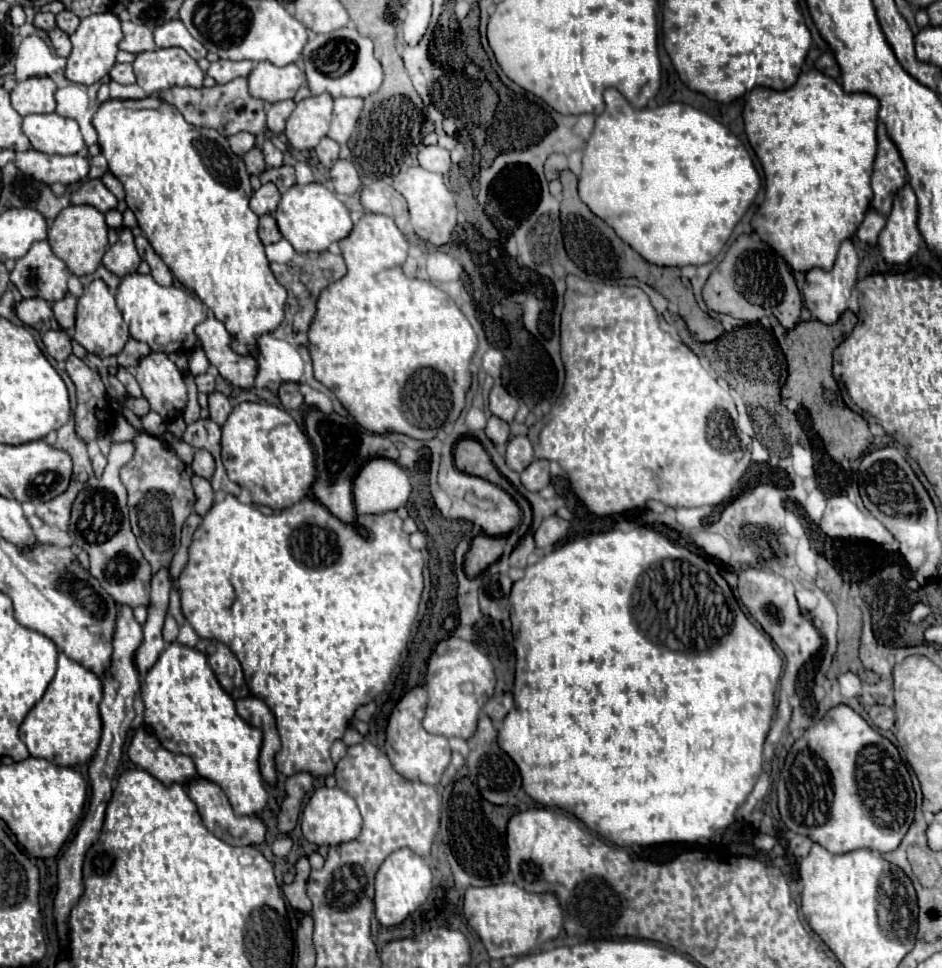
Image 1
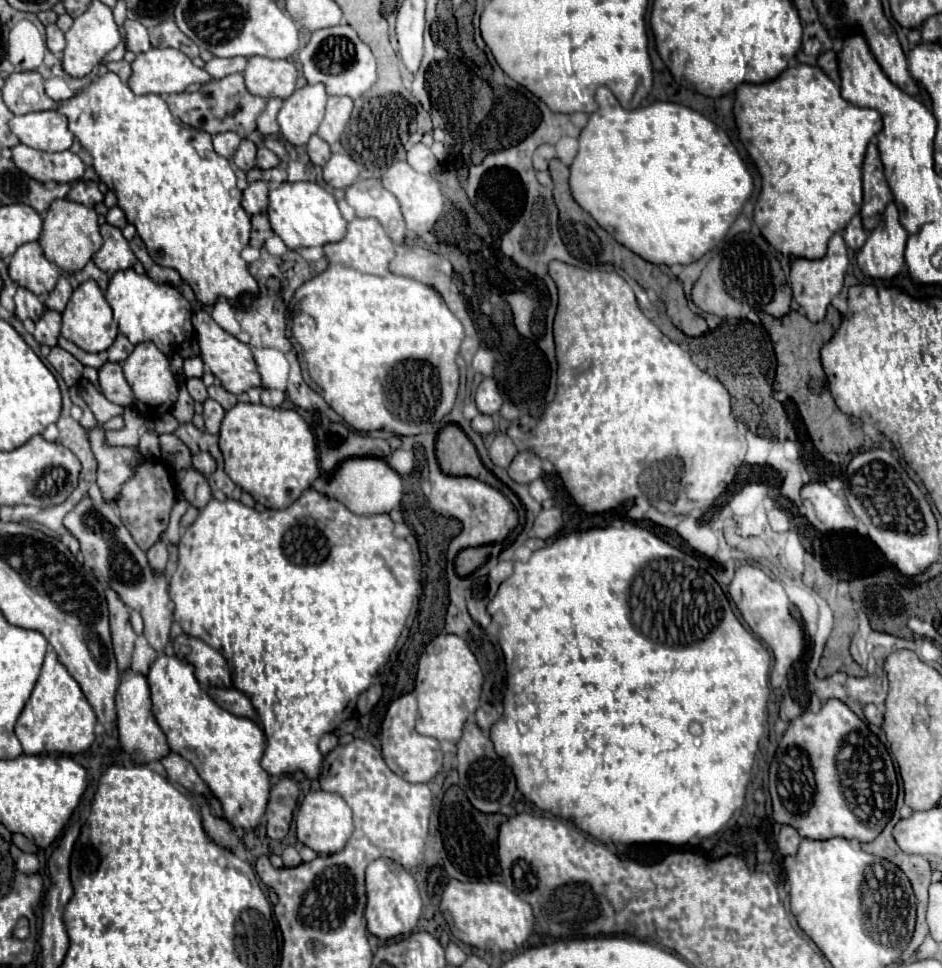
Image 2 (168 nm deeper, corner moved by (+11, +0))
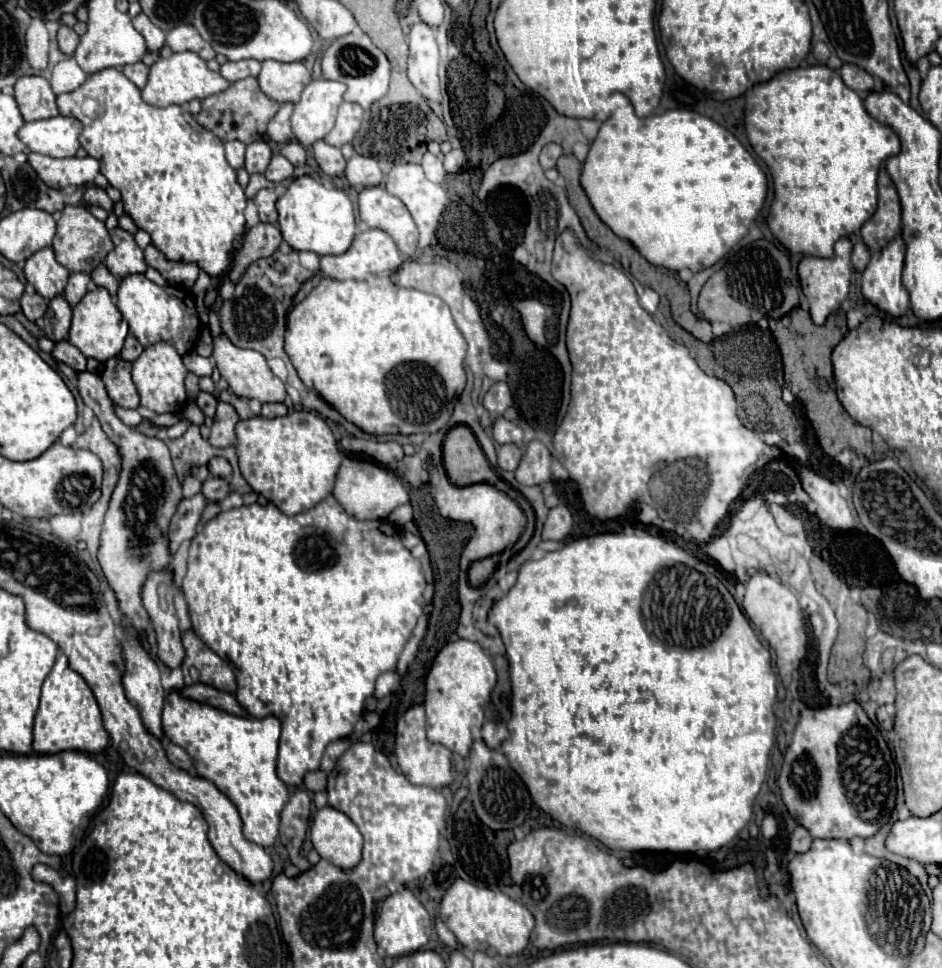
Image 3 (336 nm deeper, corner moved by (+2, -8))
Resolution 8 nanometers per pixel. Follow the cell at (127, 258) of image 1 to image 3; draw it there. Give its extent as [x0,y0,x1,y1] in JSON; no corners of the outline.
[106,228,148,278]

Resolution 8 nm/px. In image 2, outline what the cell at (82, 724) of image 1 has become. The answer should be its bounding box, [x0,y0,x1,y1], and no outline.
[15,650,95,754]

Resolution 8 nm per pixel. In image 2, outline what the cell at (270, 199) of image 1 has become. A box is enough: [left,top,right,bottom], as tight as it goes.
[241,180,269,214]

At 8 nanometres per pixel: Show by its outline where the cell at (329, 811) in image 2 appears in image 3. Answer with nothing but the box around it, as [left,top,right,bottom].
[310,806,362,870]

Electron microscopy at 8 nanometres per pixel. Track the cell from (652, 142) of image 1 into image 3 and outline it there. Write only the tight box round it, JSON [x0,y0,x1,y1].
[580,94,768,272]

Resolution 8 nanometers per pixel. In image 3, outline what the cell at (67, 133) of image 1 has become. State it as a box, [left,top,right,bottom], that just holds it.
[18,116,80,158]

